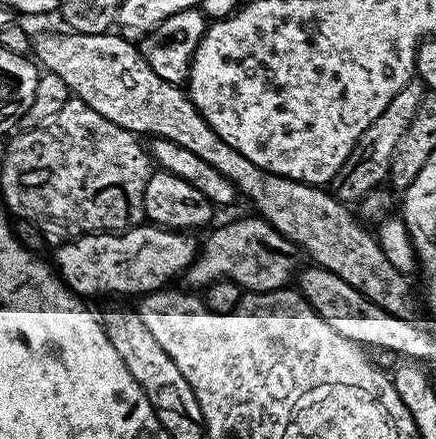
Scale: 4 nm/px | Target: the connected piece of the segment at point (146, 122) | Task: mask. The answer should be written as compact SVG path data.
M64 31L65 33L41 33L33 37L32 56L36 64L46 73L59 75L63 83L67 83L70 94L76 100L87 103L91 111L99 111L103 119L111 119L119 127L138 135L149 133L150 138L162 137L179 147L187 147L187 151L192 151L194 155L199 155L199 159L204 159L210 167L215 167L219 175L230 181L238 192L246 197L254 205L256 216L262 217L275 231L279 231L287 240L292 241L302 254L310 257L314 266L331 271L339 275L355 291L359 291L371 303L383 307L396 317L414 316L417 309L417 301L413 298L413 289L409 286L410 278L402 274L391 265L383 251L376 236L372 232L365 230L366 226L355 216L348 204L333 196L328 188L315 185L304 185L301 181L292 181L283 175L275 175L263 167L255 167L247 155L239 155L231 143L219 139L215 131L203 119L203 115L195 107L195 103L189 98L188 92L180 85L167 83L167 79L159 79L155 71L147 63L147 59L141 54L140 48L134 42L122 37L120 32L110 31L107 33L75 33Z

